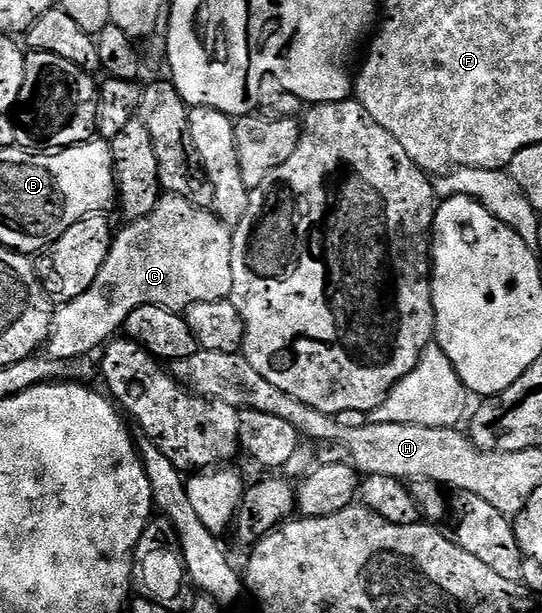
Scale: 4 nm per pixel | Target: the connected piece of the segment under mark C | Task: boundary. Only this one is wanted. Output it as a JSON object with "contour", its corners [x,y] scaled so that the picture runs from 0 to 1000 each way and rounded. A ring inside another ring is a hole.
{"contour":[[[304,316],[268,357],[247,357],[229,369],[236,370],[212,378],[207,405],[181,452],[173,452],[173,465],[151,485],[101,502],[85,558],[85,576],[94,586],[168,581],[168,573],[190,568],[227,535],[232,517],[262,498],[292,498],[338,511],[360,494],[426,483],[428,377],[389,343]]]}

